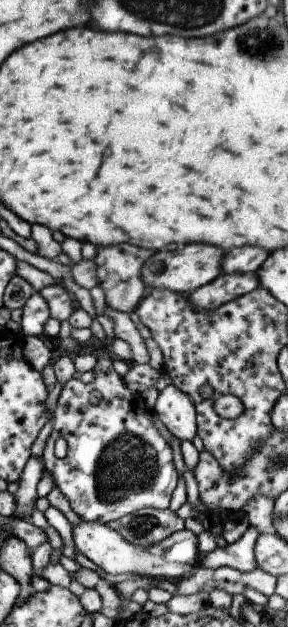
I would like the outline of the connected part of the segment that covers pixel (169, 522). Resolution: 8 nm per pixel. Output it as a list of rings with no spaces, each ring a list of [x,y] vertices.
[[[141,509],[136,513],[126,514],[120,518],[121,525],[116,530],[122,538],[126,538],[136,546],[148,548],[156,546],[174,532],[184,529],[184,522],[180,516],[169,509]]]

